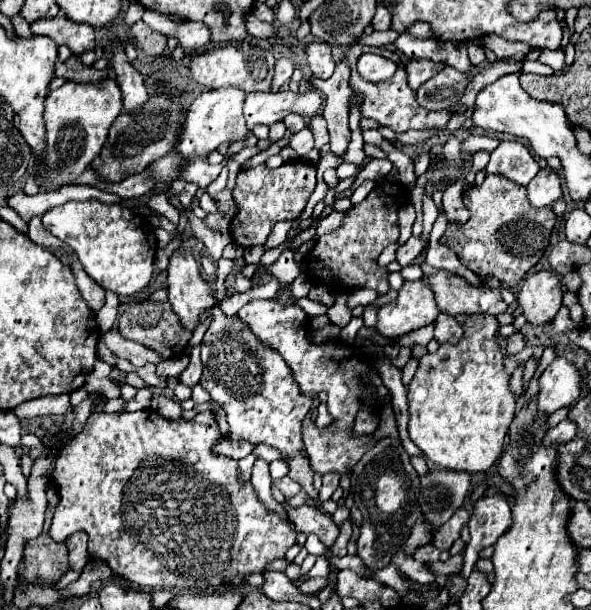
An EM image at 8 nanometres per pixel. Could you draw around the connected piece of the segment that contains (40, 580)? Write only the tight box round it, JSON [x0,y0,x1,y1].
[17,534,67,586]

